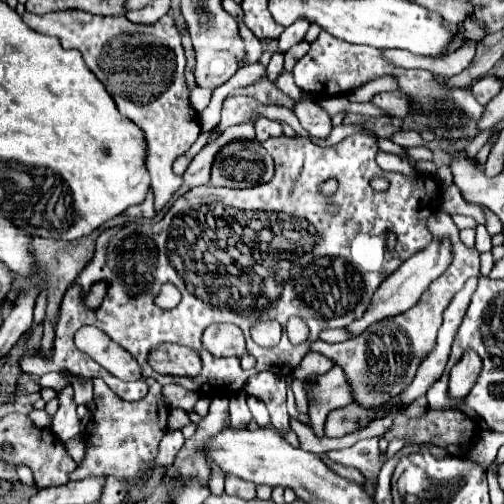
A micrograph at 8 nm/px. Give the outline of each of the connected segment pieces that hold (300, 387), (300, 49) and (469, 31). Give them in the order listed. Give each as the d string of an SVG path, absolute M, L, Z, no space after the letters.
M293 381L293 393L295 393L295 403L297 403L297 411L307 415L309 413L309 399L307 399L307 389L305 389L305 381Z
M299 41L297 45L293 45L293 47L285 53L285 69L291 71L293 65L307 53L307 49L309 49L309 43L307 43L307 41Z
M469 19L461 23L459 31L461 31L467 39L473 39L473 41L481 41L481 39L485 37L483 27L481 27L481 25L477 25L477 23L473 23L473 21L469 21Z

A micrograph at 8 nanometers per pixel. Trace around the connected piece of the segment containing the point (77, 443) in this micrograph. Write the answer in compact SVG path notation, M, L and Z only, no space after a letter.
M77 437L75 441L65 443L65 447L67 447L67 451L73 455L73 459L75 459L77 463L81 463L81 461L83 461L83 457L85 457L85 443L83 443L83 439L81 439L81 437Z

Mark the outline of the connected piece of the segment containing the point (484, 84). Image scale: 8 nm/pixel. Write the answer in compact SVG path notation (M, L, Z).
M487 75L487 77L483 77L483 79L479 79L479 81L473 83L471 93L477 99L477 103L487 105L487 101L491 101L501 89L503 89L503 79Z

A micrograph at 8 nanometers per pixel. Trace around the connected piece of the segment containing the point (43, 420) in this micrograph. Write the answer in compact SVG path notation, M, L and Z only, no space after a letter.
M33 409L29 414L29 418L38 429L43 429L51 423L51 417L47 414L45 409Z

